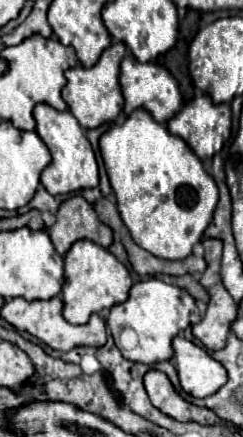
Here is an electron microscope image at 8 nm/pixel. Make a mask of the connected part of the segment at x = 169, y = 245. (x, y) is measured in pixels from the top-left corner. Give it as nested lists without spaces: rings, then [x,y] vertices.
[[[136,109],[124,119],[122,125],[112,125],[100,137],[100,153],[116,195],[118,211],[132,239],[160,259],[184,259],[190,255],[204,229],[210,225],[214,207],[218,203],[218,187],[204,171],[204,165],[194,151],[180,137],[172,135],[162,123],[154,121],[146,109]]]

